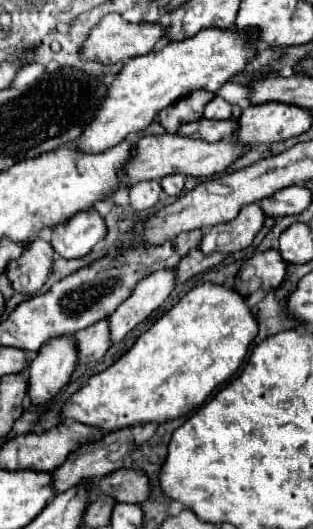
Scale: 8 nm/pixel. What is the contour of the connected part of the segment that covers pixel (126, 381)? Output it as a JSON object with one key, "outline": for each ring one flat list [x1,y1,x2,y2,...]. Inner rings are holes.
{"outline":[[203,282,139,336,133,348,111,368,91,376,63,406,63,420,73,418,111,432,135,424,163,424,187,416,219,384,235,374,255,336,257,322,247,306,247,298,223,284]]}

